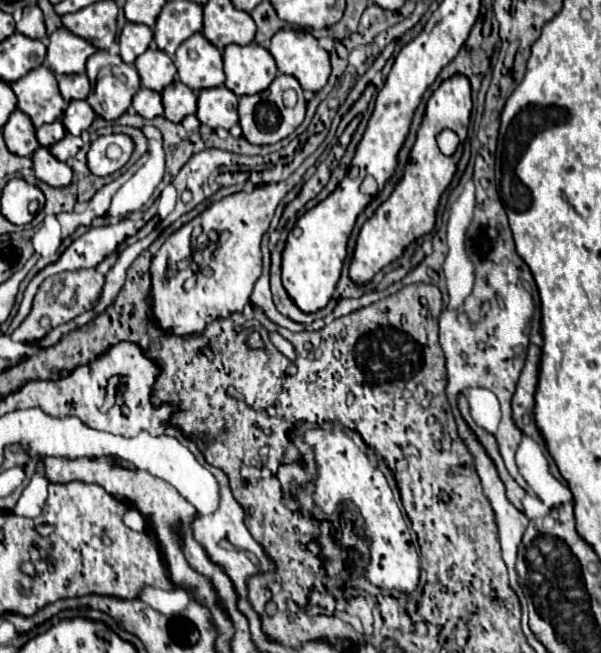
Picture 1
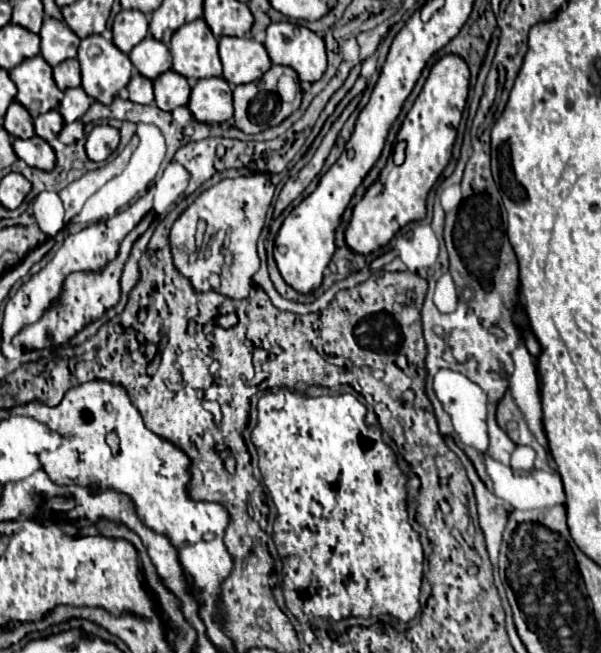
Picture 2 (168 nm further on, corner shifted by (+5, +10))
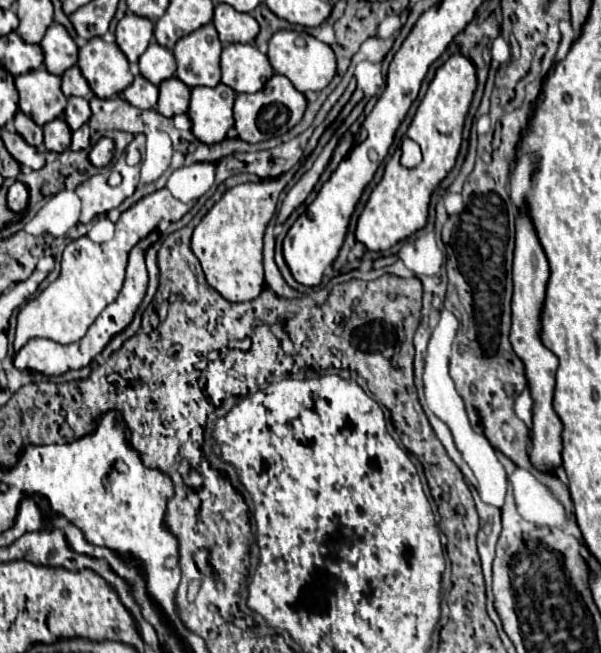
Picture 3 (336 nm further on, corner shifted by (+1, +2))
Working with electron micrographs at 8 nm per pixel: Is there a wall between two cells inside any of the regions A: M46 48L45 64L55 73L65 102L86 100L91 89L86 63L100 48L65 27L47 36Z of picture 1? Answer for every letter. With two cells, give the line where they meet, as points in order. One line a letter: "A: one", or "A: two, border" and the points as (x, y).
A: two, border (85, 74), (69, 73), (56, 77)

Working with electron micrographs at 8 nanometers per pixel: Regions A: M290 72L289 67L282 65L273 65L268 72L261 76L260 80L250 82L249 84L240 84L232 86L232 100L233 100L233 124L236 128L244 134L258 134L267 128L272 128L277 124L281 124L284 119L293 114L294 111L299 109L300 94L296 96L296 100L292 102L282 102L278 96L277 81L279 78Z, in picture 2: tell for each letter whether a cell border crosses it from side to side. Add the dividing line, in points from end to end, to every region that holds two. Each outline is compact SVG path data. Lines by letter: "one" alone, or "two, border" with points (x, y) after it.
A: one

